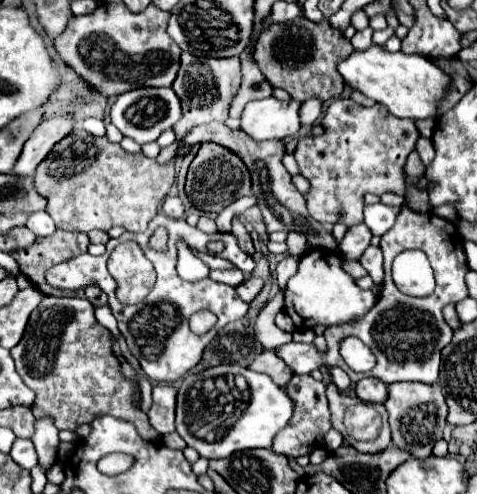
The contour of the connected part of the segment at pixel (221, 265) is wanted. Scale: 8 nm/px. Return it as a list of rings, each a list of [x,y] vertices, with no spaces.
[[[192,251],[196,257],[198,257],[200,260],[204,261],[210,269],[231,269],[235,266],[227,261],[223,260],[218,256],[210,255],[208,253],[201,253],[198,251]]]

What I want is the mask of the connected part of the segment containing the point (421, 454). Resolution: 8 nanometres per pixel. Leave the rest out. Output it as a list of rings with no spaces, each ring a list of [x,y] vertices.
[[[392,383],[388,387],[390,395],[384,403],[390,413],[390,427],[392,427],[392,443],[400,449],[410,451],[414,457],[424,459],[432,455],[432,447],[438,439],[442,439],[442,431],[446,427],[448,405],[442,393],[440,383]]]

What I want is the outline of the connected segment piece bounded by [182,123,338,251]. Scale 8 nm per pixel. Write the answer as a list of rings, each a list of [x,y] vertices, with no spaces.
[[[206,123],[206,125],[194,127],[182,139],[182,143],[186,143],[186,145],[204,143],[204,141],[214,141],[218,145],[224,145],[224,147],[232,149],[244,161],[244,165],[248,167],[248,171],[252,175],[252,193],[258,197],[258,207],[262,209],[268,233],[272,233],[272,231],[286,231],[286,233],[302,231],[314,249],[326,249],[326,251],[338,249],[338,243],[332,237],[330,229],[324,229],[322,223],[316,223],[308,215],[304,195],[292,185],[290,173],[284,169],[284,165],[280,161],[282,155],[286,153],[282,141],[256,141],[250,135],[244,135],[244,131],[234,131],[234,129],[226,127],[224,123]]]

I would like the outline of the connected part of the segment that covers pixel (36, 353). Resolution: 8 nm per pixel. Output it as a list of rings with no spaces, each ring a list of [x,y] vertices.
[[[44,295],[40,305],[32,311],[26,331],[20,343],[10,351],[16,361],[16,371],[22,381],[36,393],[36,401],[32,405],[32,413],[36,419],[50,417],[56,423],[56,429],[76,431],[78,425],[90,421],[94,415],[110,413],[114,417],[130,419],[138,433],[148,441],[158,441],[156,429],[148,423],[148,417],[140,407],[132,407],[132,385],[120,375],[120,361],[112,355],[112,339],[110,333],[96,321],[94,305],[86,299],[66,299],[66,297],[50,297]]]

